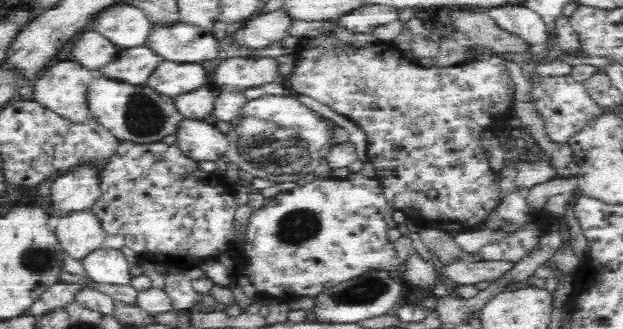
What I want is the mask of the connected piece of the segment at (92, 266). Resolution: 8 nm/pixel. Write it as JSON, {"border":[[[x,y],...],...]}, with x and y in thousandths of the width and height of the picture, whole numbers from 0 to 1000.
{"border":[[[164,748],[141,772],[130,793],[136,836],[144,848],[173,866],[210,872],[215,805],[205,796],[202,775],[191,757],[177,757]]]}

